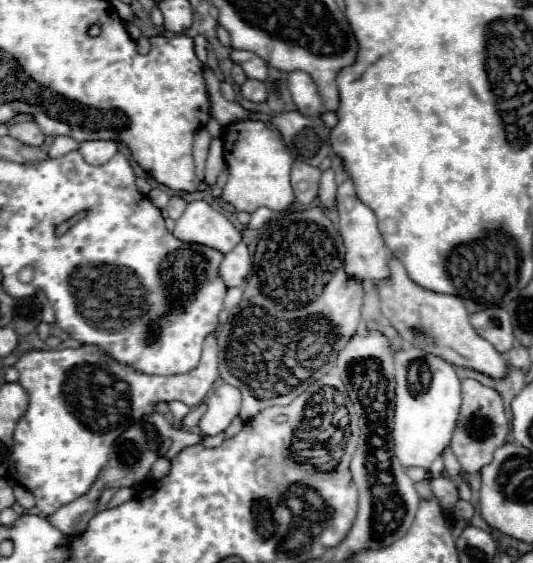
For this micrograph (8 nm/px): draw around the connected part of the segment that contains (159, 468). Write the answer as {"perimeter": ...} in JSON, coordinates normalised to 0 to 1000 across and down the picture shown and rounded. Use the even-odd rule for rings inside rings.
{"perimeter":[[[300,812],[300,815],[285,826],[285,833],[281,833],[281,847],[285,847],[285,851],[300,851],[300,847],[308,847],[308,844],[315,840],[315,833],[319,833],[319,819],[315,819],[311,812]]]}

